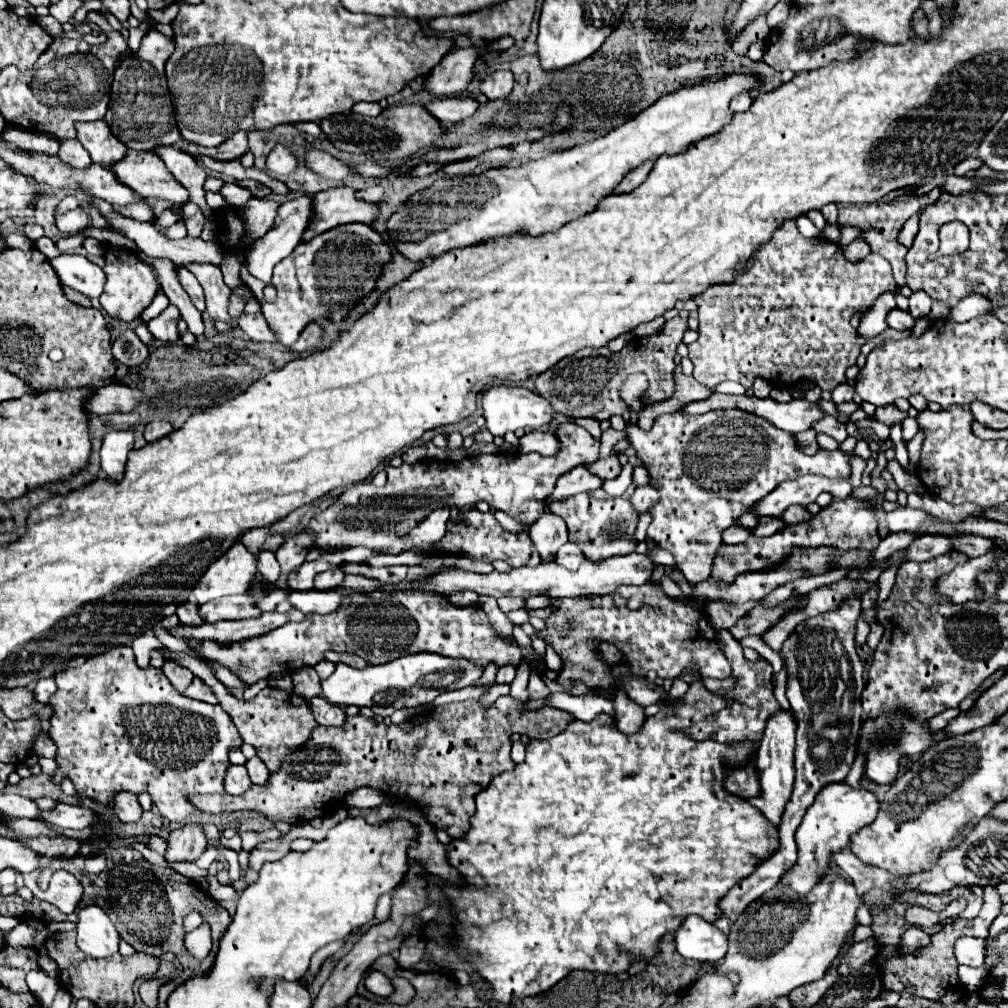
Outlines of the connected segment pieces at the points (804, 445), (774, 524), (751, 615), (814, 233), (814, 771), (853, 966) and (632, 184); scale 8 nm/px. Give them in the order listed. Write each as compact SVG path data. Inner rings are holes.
M811 428L811 430L807 430L807 432L801 432L801 434L795 434L795 438L797 438L797 442L799 442L799 446L801 446L801 450L805 452L805 454L815 454L817 452L817 440L815 440L815 430Z
M761 518L761 524L755 528L757 536L769 536L775 534L785 522L781 518Z
M793 592L793 596L777 606L763 606L763 604L757 604L753 610L749 610L733 628L731 628L731 634L741 640L743 636L747 634L757 634L761 636L769 626L777 624L777 620L795 604L795 600L799 598L797 592Z
M801 216L795 222L797 222L797 228L803 236L807 236L807 238L817 238L819 236L819 230L813 226L813 222L807 216Z
M857 596L845 600L837 610L819 614L801 622L789 640L783 644L781 658L789 672L787 680L787 698L795 712L797 720L797 750L795 750L795 788L793 796L785 806L783 820L779 826L781 848L769 860L761 862L757 870L741 880L723 900L721 900L721 918L717 918L715 926L729 934L735 920L745 912L745 908L761 898L767 890L771 890L781 874L795 864L797 860L797 844L795 830L801 824L805 810L813 804L817 792L833 782L843 782L849 774L855 760L855 742L861 728L861 692L865 688L863 682L863 662L857 656L855 648L855 622L861 614L861 600ZM817 740L829 740L833 760L813 758L813 746Z
M875 938L863 940L863 942L851 942L849 950L843 954L841 964L839 964L839 974L851 974L853 970L859 970L865 962L869 962L877 954L877 942Z
M649 158L649 162L643 162L641 166L637 166L637 170L631 170L631 172L617 184L615 192L631 192L633 188L637 188L637 186L645 180L645 176L649 174L649 170L653 168L653 162L655 162L655 160Z

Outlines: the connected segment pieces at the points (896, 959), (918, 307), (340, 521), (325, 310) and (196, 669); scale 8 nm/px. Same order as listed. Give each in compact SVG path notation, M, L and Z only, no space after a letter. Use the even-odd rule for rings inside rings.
M985 886L985 902L983 908L979 912L977 918L973 920L953 920L951 924L943 924L941 930L937 934L931 936L931 944L925 948L919 948L915 952L909 954L901 954L897 948L889 950L889 958L885 958L885 970L881 970L881 982L887 990L893 992L911 992L917 994L921 998L929 998L929 1000L939 1000L943 1004L953 1004L955 1000L963 1000L965 992L961 988L949 988L949 986L957 986L959 978L957 978L957 962L953 956L953 942L959 936L977 936L977 938L985 938L987 930L991 926L991 922L999 916L999 908L1001 908L1001 898L997 894L997 890L993 886Z
M913 292L909 296L909 312L913 318L927 316L931 312L931 298L925 292Z
M575 422L561 426L557 430L557 436L561 440L561 450L555 458L543 458L539 454L497 452L479 454L477 458L467 456L461 462L427 462L425 458L399 468L387 464L385 486L377 488L371 482L353 486L351 490L343 492L329 508L311 518L305 532L311 532L315 536L315 546L319 548L331 548L339 544L388 547L393 540L404 539L411 528L419 526L431 514L431 510L441 506L475 506L477 502L487 502L495 510L503 510L525 524L533 524L543 514L543 500L551 494L555 480L563 472L599 458L599 440L595 440L585 428L577 426Z
M225 208L223 214L217 218L217 238L223 246L225 254L237 254L241 262L241 280L243 284L255 294L257 302L261 304L263 316L269 322L269 326L279 334L279 342L283 346L291 346L301 330L311 322L345 322L351 308L355 308L363 298L367 298L371 292L375 292L377 278L381 278L381 270L385 270L385 264L393 260L393 250L385 242L385 238L375 232L367 224L343 224L333 230L327 230L309 242L301 242L289 258L281 260L275 266L271 284L277 288L277 302L269 304L263 300L263 282L253 278L247 270L245 254L247 249L243 247L243 238L247 236L245 222L237 208ZM319 290L337 290L337 298L319 298Z
M161 646L161 648L155 648L155 650L161 652L161 654L169 654L167 660L179 662L181 666L189 668L197 678L201 678L205 684L211 686L213 694L217 694L219 706L221 706L225 712L229 712L229 716L231 716L231 720L235 722L235 726L237 726L241 738L243 738L247 744L255 746L257 756L267 764L267 768L269 768L271 772L279 770L279 768L281 768L281 762L285 760L285 754L291 754L293 750L299 750L299 748L309 740L309 734L319 726L319 724L315 722L315 718L313 718L313 710L311 710L309 702L307 702L303 696L295 694L295 692L287 692L287 690L279 690L279 688L271 688L271 686L269 686L269 688L261 690L253 700L245 702L245 700L235 698L235 696L229 692L229 688L227 688L223 682L219 682L219 680L215 678L213 668L211 668L203 658L191 656L191 654L169 652L169 650L163 648L163 646Z

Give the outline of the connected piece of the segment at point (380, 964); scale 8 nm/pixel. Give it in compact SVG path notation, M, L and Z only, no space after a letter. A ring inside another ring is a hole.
M383 956L383 958L379 958L379 960L373 964L373 970L381 970L383 974L387 974L387 976L393 980L393 976L397 976L397 974L395 974L395 970L397 970L397 960L391 958L391 956Z

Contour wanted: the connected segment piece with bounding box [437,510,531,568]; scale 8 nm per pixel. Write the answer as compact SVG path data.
M471 510L469 514L463 516L465 522L461 526L453 526L451 522L447 524L447 536L439 542L439 554L463 554L463 556L475 556L479 560L493 560L493 558L501 558L513 568L521 567L529 562L531 558L531 538L527 532L521 534L509 534L507 530L503 530L499 526L499 522L495 520L493 514L479 514L477 518L477 510Z

